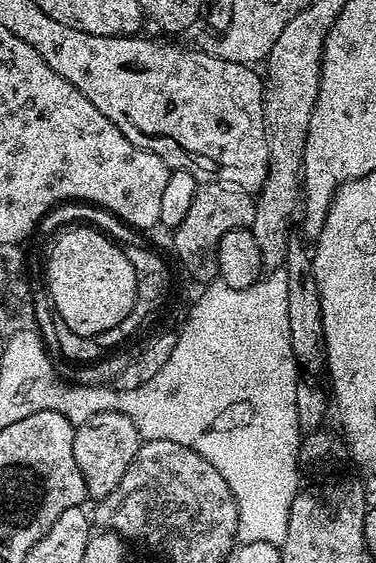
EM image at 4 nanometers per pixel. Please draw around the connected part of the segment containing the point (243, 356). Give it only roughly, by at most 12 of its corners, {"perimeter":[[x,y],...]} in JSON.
{"perimeter":[[288,276],[220,280],[140,384],[139,439],[281,547],[298,494]]}

